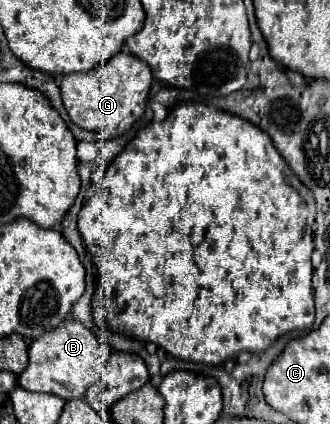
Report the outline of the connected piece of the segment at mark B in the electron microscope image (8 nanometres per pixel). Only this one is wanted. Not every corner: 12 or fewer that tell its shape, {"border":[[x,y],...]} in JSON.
{"border":[[69,316],[29,346],[19,386],[83,398],[109,350]]}

